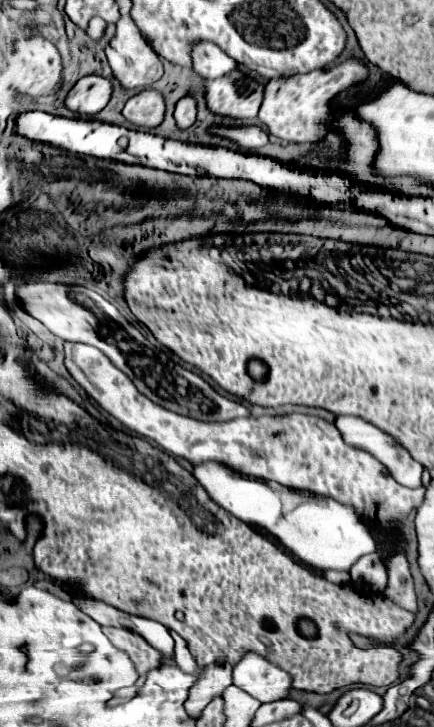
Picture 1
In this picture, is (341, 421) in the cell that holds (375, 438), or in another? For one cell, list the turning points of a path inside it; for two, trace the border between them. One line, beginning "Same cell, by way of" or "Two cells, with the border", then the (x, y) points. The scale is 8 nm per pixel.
Same cell, by way of (360, 429)

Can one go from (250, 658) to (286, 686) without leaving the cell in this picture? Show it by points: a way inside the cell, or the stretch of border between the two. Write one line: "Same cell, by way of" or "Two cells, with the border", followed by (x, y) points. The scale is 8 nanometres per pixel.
Same cell, by way of (264, 686)

